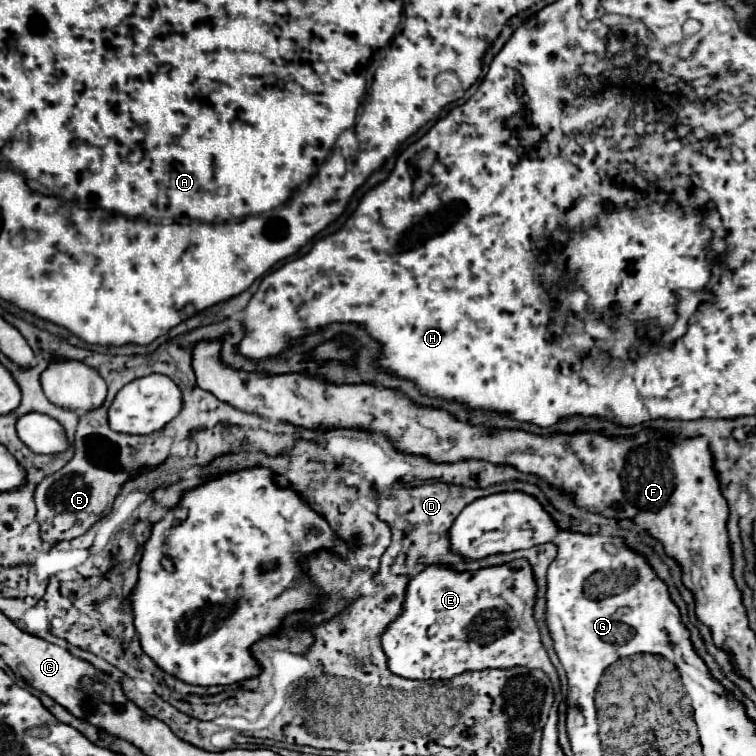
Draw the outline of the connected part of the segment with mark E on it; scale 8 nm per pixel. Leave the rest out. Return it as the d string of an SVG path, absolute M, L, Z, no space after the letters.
M526 558L486 566L480 570L458 572L448 564L432 564L414 576L408 584L404 612L396 618L382 636L382 648L388 656L388 668L404 678L450 678L466 670L484 668L540 668L548 676L558 676L550 656L540 640L540 628L534 618L538 584L532 566Z

